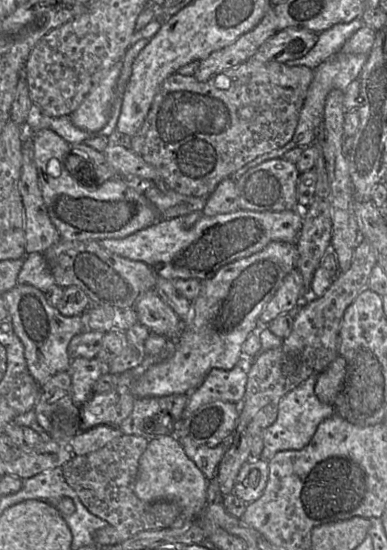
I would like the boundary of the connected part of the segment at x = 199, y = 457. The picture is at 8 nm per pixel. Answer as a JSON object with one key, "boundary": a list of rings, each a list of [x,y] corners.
{"boundary":[[[177,438],[186,456],[202,472],[207,481],[215,477],[217,467],[228,447],[228,441],[222,442],[216,447],[209,448],[193,443],[188,438]]]}

